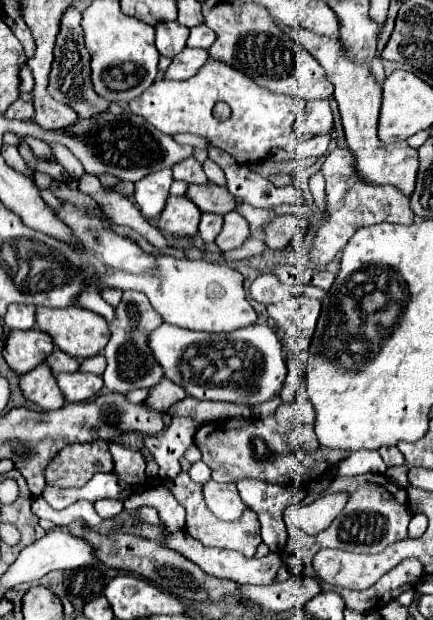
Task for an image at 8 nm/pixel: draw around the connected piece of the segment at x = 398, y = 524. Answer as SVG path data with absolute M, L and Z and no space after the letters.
M357 475L357 477L337 477L331 487L327 491L333 491L333 493L347 493L349 495L349 501L347 505L343 507L343 511L339 513L339 517L335 517L335 521L331 523L331 527L327 527L325 531L321 531L319 535L307 535L303 531L295 531L295 527L289 527L289 521L285 517L285 523L287 523L287 545L285 545L285 551L283 551L283 557L289 559L289 557L297 557L301 563L303 563L303 573L305 575L313 575L315 577L315 571L311 567L311 559L317 551L321 551L323 547L333 547L333 549L343 549L343 551L357 551L357 553L379 553L383 551L389 543L395 543L399 539L405 539L407 537L407 525L411 521L411 515L407 513L407 491L393 485L385 475Z

